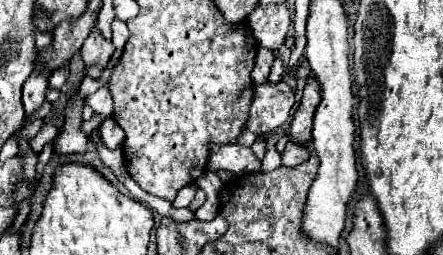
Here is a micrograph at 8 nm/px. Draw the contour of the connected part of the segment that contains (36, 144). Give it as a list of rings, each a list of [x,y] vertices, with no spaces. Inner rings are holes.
[[[45,122],[45,124],[43,124],[43,128],[39,130],[39,134],[31,140],[31,148],[35,148],[35,152],[39,152],[39,154],[41,154],[43,146],[45,146],[47,142],[51,142],[57,134],[59,134],[59,130],[57,130],[51,122]]]

